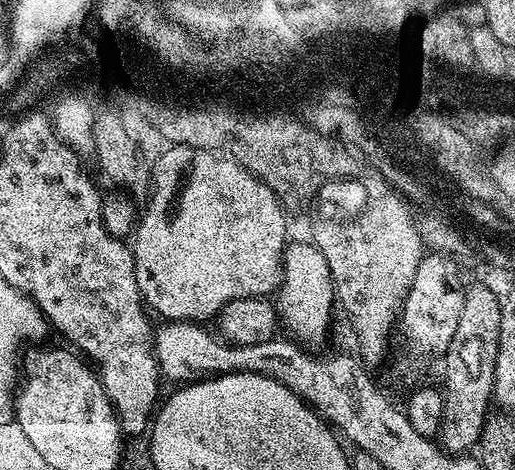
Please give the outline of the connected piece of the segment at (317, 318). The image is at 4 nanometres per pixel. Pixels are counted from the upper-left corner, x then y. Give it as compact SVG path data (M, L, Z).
M289 241L284 247L282 259L282 281L278 287L278 302L281 327L288 329L293 339L301 343L320 342L328 334L332 322L332 302L334 306L334 287L332 273L326 264L326 256L310 244L302 241Z

